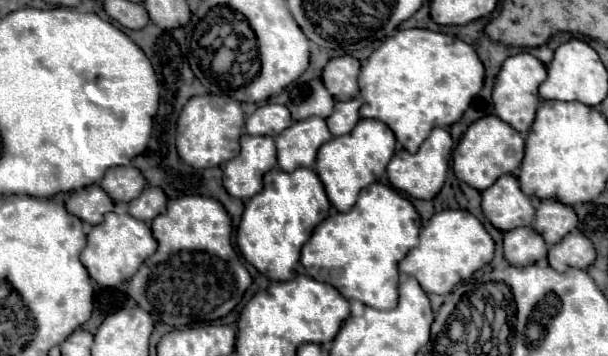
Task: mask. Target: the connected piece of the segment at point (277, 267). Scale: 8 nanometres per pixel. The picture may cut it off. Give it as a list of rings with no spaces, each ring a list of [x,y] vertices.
[[[299,167],[293,173],[271,169],[263,177],[263,191],[245,203],[241,223],[237,227],[237,245],[245,261],[271,281],[289,281],[295,277],[293,269],[299,261],[301,247],[311,237],[313,229],[327,217],[329,199],[321,187],[317,173]]]

